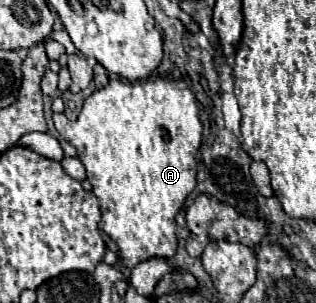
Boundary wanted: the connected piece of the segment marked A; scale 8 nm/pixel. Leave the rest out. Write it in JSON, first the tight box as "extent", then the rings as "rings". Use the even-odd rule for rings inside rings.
{"extent":[53,77,203,269],"rings":[[[157,77],[155,81],[133,83],[125,79],[111,79],[107,87],[95,91],[83,103],[83,109],[75,123],[71,121],[71,125],[67,125],[69,119],[64,113],[54,113],[53,121],[63,139],[77,149],[77,155],[87,169],[87,181],[93,185],[93,195],[99,199],[101,207],[99,230],[109,235],[113,241],[105,243],[107,249],[117,253],[119,263],[123,263],[129,269],[153,257],[171,259],[177,251],[175,215],[181,211],[187,195],[195,187],[197,153],[203,131],[191,85],[185,79],[165,81],[161,77]]]}

